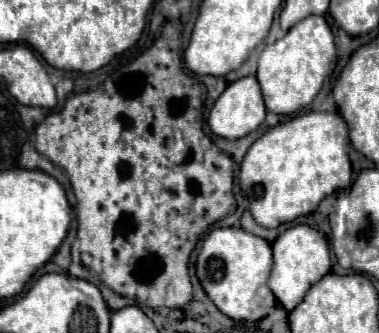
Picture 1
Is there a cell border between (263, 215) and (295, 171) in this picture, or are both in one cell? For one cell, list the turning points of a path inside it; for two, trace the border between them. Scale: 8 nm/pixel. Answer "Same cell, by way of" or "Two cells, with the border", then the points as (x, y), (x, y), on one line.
Same cell, by way of (271, 189)

